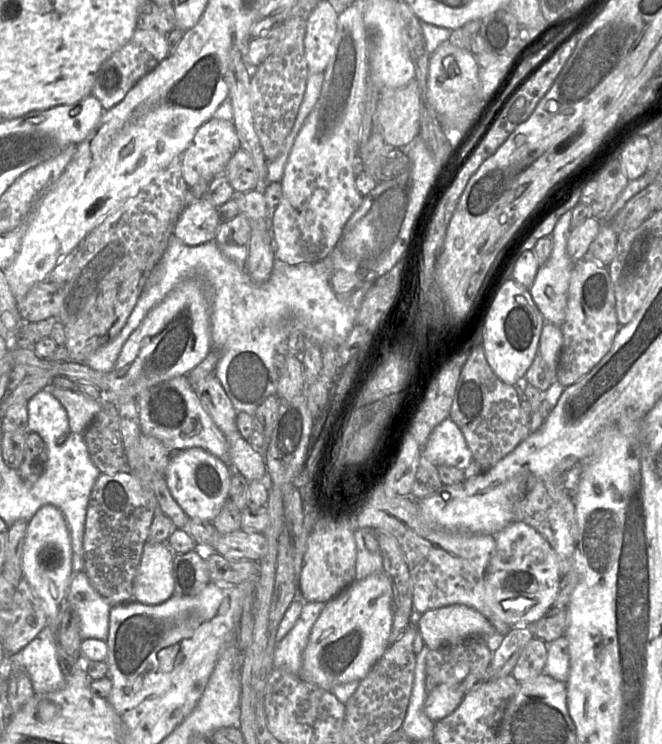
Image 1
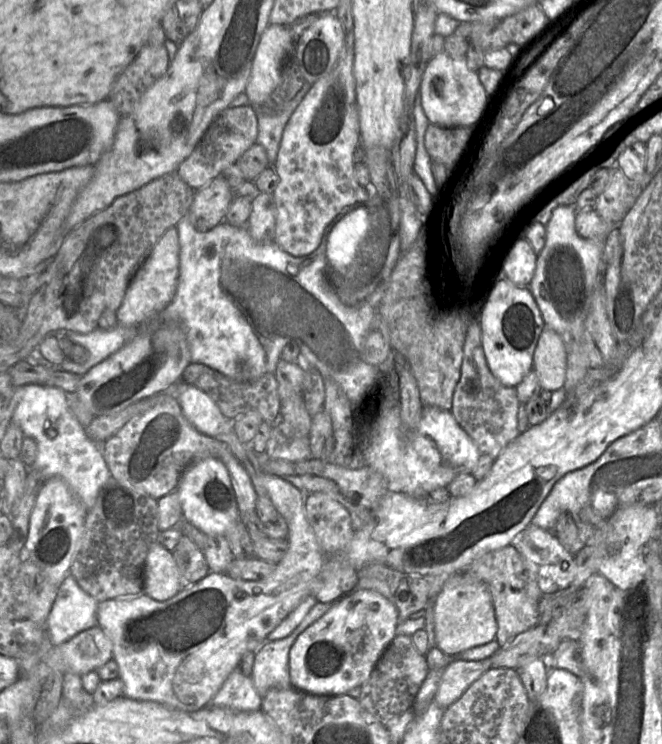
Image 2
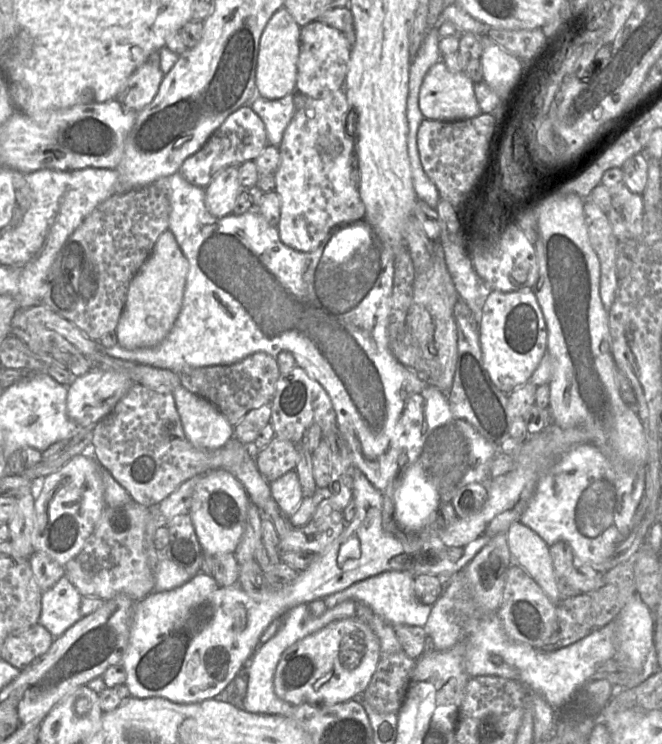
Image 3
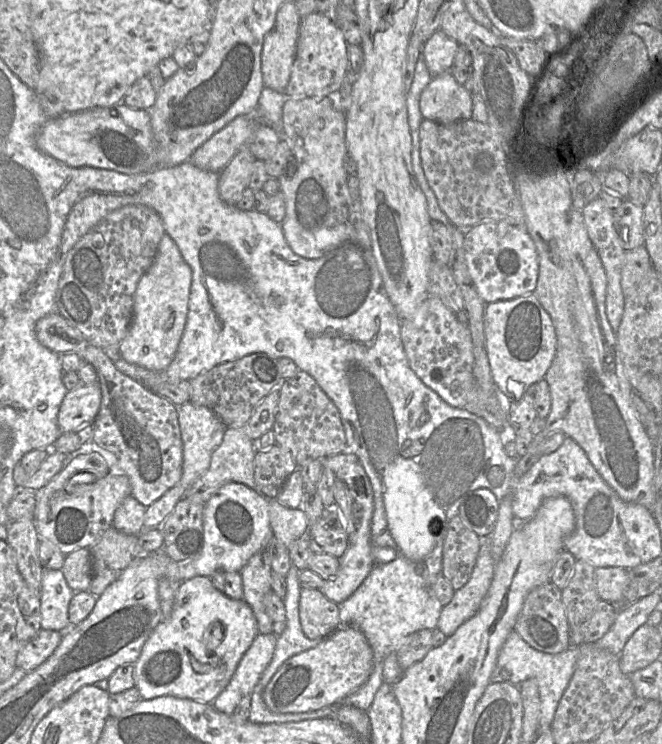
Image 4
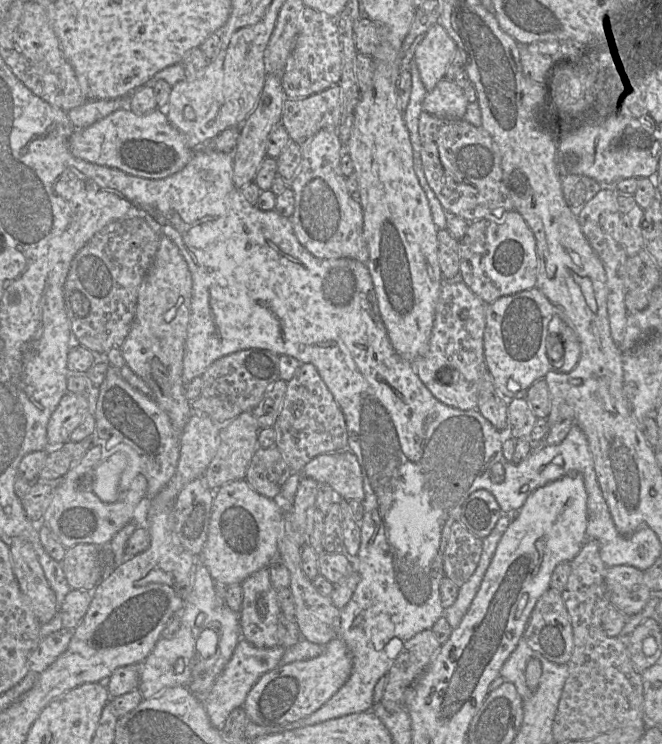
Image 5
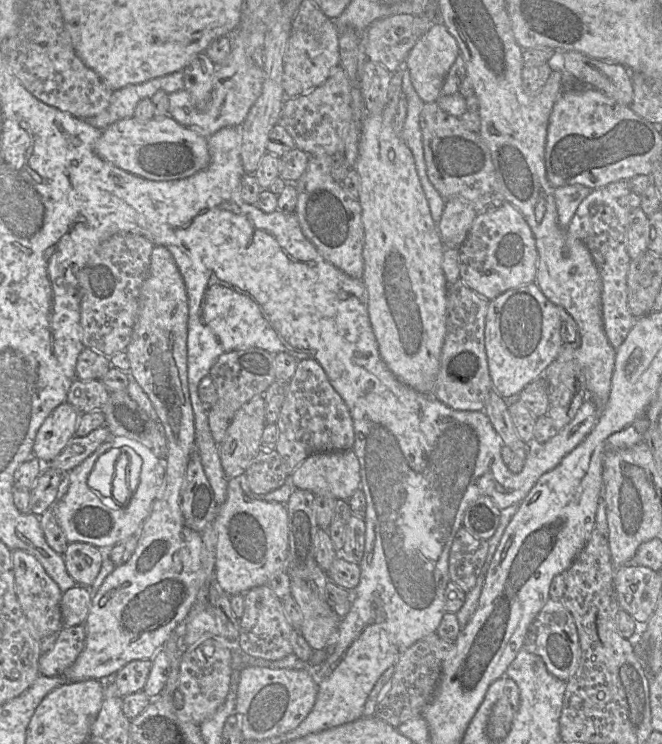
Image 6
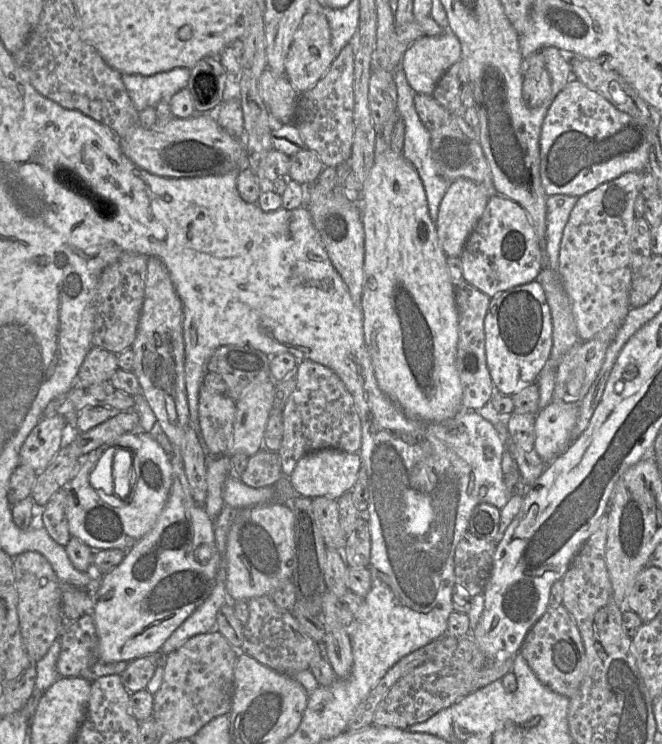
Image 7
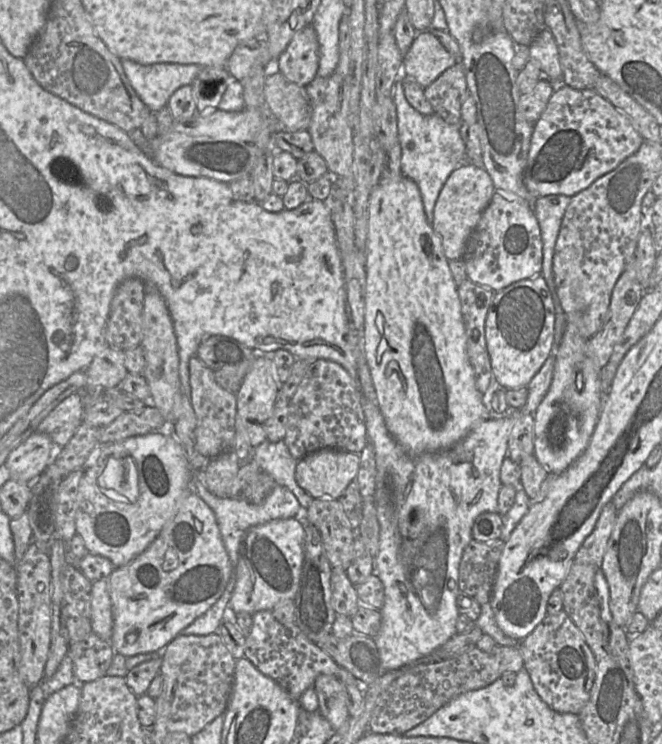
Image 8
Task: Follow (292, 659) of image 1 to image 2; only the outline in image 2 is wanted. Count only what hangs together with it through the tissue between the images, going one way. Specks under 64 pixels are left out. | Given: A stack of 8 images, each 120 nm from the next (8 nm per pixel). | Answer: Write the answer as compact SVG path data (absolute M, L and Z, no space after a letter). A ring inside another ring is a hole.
M317 603L287 637L263 644L255 653L251 679L262 697L272 688L290 688L289 653L297 638L335 604Z

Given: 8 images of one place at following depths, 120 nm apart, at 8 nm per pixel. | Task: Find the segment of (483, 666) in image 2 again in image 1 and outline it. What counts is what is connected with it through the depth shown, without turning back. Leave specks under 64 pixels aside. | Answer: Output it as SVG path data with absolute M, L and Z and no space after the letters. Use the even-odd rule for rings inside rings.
M440 684L427 692L424 713L433 722L452 713L460 704L464 691L460 684Z

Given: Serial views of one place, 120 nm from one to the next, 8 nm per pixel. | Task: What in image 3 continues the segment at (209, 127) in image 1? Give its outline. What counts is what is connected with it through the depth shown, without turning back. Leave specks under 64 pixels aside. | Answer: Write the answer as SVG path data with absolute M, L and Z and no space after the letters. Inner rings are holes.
M242 106L226 118L200 150L185 159L179 172L189 183L205 189L226 168L254 161L267 145L264 123L251 107Z

